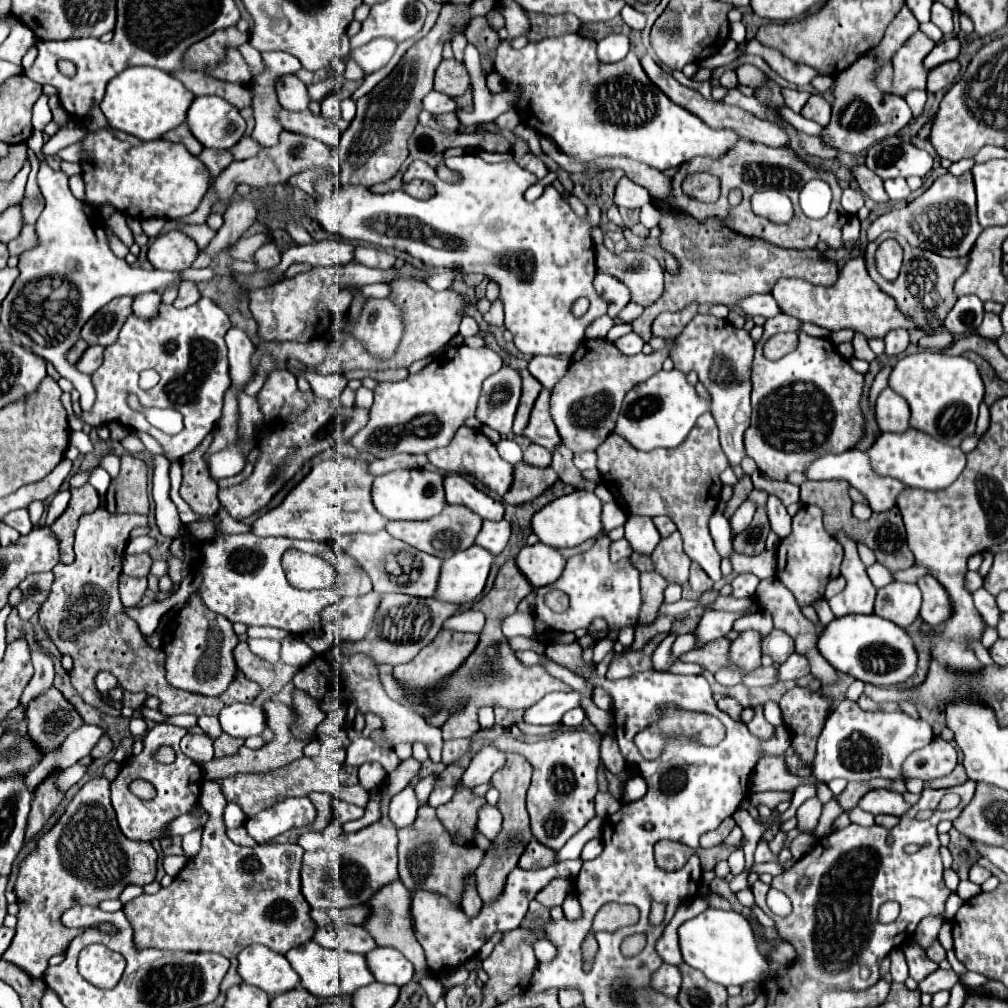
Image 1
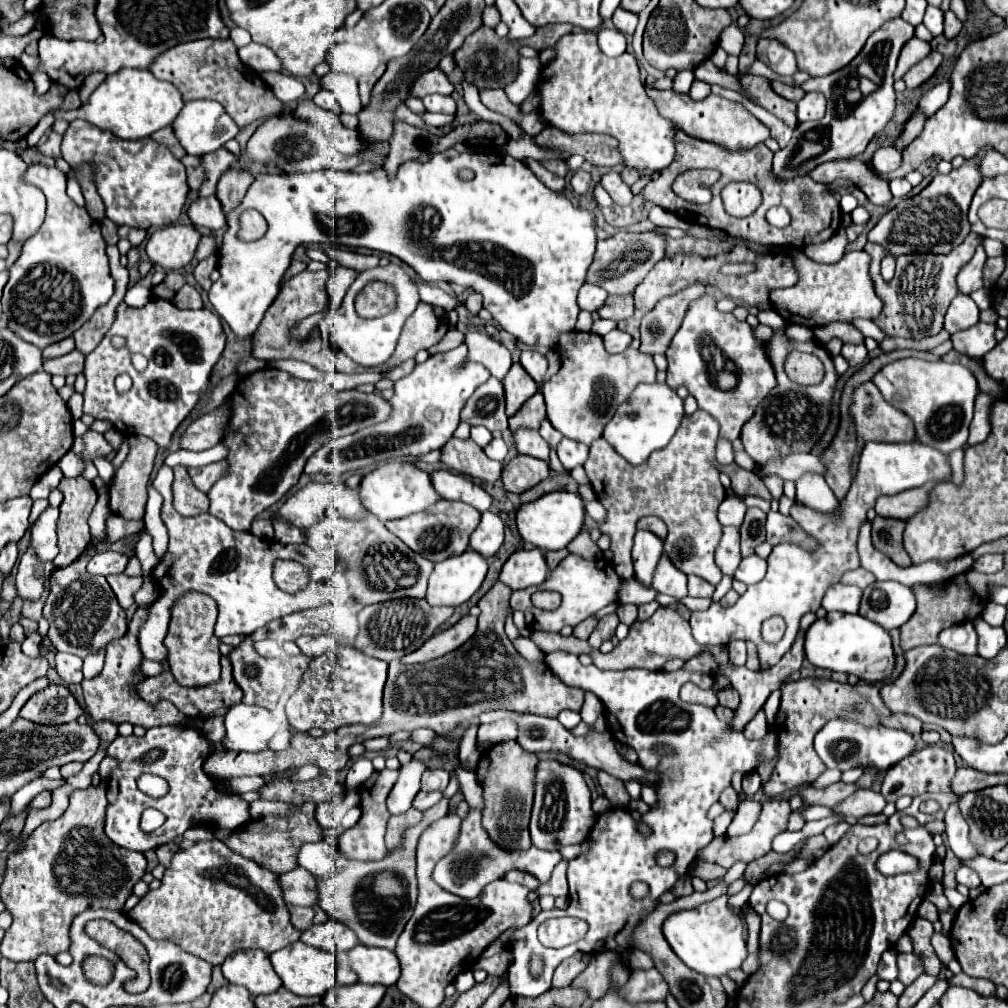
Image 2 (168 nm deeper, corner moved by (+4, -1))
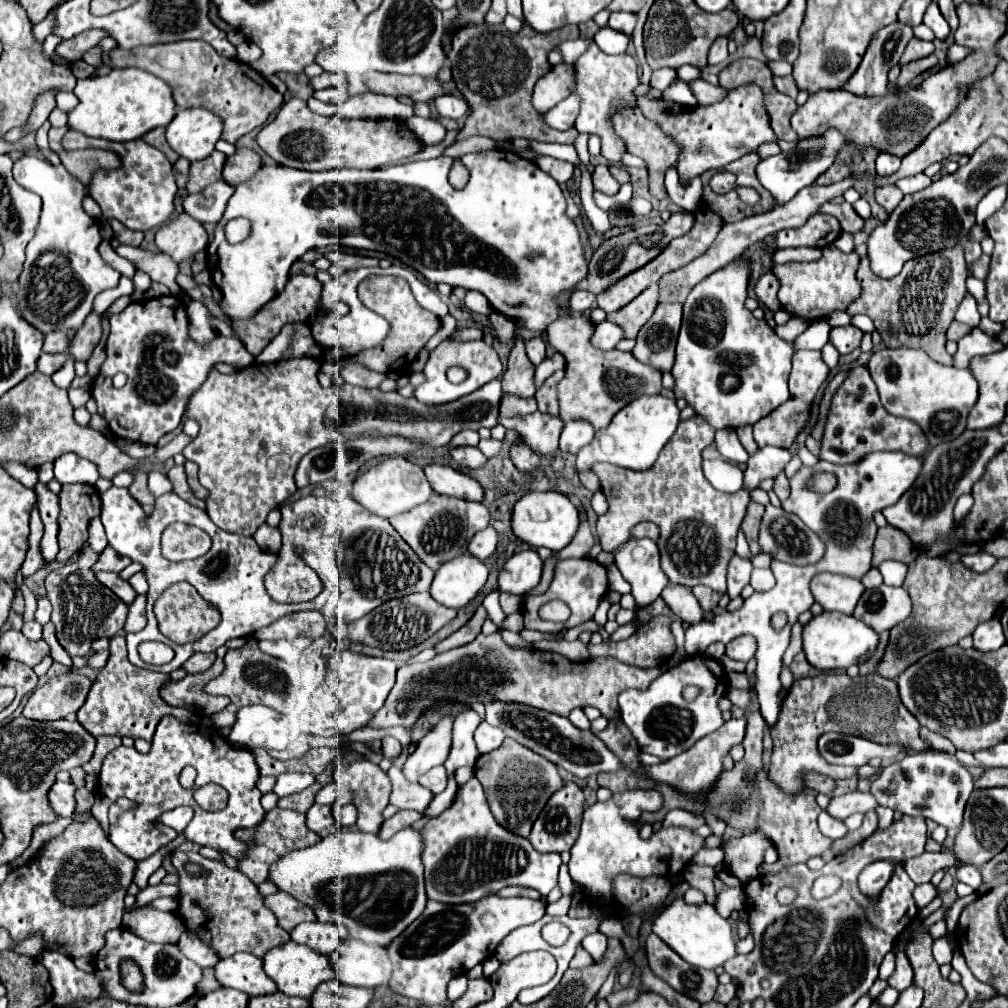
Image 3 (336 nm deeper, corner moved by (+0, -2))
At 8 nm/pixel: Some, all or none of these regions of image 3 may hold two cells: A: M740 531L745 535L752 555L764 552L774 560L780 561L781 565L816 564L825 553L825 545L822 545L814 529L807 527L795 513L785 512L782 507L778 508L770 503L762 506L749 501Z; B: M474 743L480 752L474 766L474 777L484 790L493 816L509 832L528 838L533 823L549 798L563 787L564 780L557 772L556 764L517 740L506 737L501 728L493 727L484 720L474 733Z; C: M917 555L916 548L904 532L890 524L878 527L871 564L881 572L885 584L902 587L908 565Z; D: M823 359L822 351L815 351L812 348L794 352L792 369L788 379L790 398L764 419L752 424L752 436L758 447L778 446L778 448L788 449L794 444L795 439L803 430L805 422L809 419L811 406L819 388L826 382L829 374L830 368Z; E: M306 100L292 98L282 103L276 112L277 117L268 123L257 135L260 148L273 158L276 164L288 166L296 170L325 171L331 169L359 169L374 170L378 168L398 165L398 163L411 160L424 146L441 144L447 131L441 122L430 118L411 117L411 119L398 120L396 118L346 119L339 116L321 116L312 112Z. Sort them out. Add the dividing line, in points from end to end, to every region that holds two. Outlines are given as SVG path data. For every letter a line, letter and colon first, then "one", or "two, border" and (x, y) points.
A: two, border (764, 506), (757, 533), (757, 543), (760, 551)
B: two, border (506, 737), (494, 749), (480, 754)
C: two, border (908, 564), (898, 560), (885, 560), (878, 567)
D: one
E: two, border (406, 121), (406, 125), (424, 145)

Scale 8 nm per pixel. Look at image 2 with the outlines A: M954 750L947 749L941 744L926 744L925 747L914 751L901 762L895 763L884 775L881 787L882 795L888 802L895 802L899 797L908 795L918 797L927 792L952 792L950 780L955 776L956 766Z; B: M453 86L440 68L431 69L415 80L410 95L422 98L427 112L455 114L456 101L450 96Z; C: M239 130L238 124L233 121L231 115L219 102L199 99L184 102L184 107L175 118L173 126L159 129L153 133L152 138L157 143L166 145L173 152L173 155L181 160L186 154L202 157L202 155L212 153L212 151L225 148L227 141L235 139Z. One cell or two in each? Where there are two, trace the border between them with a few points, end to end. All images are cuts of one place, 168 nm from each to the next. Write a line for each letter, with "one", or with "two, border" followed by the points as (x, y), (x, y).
A: one
B: two, border (449, 96), (430, 93), (421, 97)
C: two, border (172, 126), (176, 138), (186, 153)

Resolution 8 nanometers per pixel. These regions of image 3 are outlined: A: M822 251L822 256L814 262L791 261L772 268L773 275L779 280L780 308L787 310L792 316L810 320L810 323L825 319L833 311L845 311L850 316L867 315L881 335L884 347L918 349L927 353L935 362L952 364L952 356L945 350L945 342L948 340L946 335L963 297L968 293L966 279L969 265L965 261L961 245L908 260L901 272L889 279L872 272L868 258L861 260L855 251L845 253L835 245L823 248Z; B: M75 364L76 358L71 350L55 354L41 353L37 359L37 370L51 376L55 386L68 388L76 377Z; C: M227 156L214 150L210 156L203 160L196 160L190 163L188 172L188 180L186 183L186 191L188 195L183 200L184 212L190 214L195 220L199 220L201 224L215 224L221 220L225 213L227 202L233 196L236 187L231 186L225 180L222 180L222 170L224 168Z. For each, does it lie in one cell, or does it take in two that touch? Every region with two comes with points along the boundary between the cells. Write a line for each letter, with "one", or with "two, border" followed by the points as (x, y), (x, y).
A: two, border (860, 259), (855, 276), (861, 290), (845, 310)
B: two, border (64, 353), (65, 361), (50, 375)
C: two, border (221, 180), (218, 179), (209, 183), (197, 193), (188, 194)

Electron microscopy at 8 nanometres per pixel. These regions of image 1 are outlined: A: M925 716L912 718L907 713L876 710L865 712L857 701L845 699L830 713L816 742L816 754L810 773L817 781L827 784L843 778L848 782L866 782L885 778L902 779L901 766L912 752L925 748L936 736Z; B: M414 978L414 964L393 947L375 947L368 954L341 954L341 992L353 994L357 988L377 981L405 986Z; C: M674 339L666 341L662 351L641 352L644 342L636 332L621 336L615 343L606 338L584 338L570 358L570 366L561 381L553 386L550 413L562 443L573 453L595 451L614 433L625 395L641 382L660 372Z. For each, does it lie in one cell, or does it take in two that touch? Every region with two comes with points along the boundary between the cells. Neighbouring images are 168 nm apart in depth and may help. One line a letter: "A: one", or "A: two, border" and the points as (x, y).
A: one
B: two, border (364, 955), (366, 966), (375, 980)
C: two, border (614, 343), (625, 354), (632, 355), (640, 352)

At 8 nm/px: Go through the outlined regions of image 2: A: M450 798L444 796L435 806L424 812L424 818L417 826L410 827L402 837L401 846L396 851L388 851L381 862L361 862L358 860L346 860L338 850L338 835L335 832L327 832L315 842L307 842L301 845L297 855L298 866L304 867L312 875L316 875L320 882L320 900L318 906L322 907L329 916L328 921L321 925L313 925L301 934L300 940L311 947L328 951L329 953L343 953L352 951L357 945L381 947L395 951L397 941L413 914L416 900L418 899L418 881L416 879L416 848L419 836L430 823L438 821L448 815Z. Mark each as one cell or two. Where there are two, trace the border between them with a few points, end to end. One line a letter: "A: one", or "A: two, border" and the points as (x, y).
A: two, border (329, 918), (335, 918), (346, 924), (355, 933), (360, 943)

